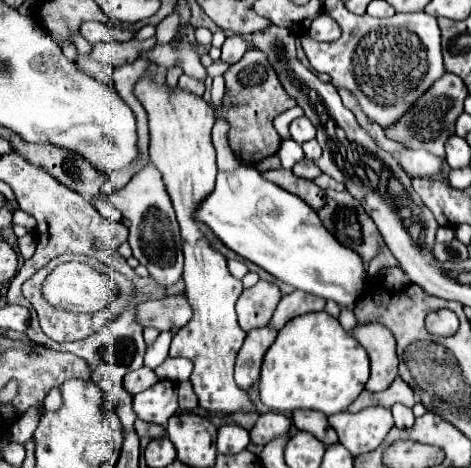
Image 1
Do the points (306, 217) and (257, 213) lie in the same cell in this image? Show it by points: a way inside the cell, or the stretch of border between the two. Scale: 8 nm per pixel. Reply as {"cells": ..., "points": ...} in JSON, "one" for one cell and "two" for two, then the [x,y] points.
{"cells":"one","points":[[281,227]]}

